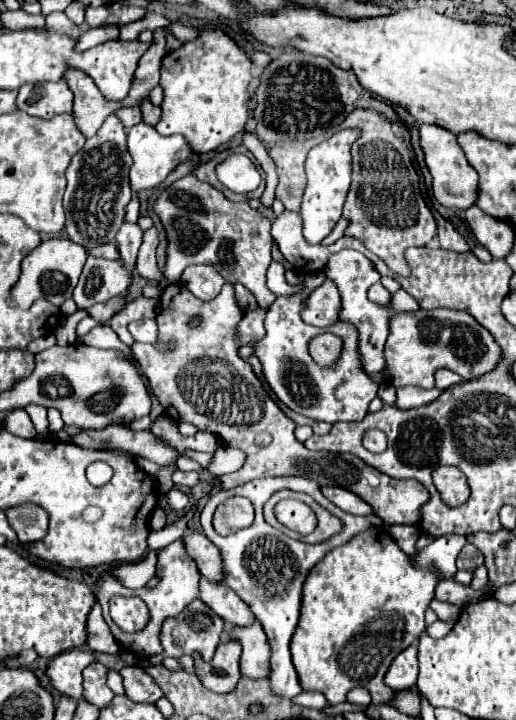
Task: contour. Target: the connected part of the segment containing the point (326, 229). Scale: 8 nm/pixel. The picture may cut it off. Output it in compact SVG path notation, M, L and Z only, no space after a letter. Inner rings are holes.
M345 129L335 133L331 139L313 147L307 155L305 172L307 185L301 201L303 217L303 237L307 243L321 243L342 217L343 201L351 181L351 143L359 137L357 129Z

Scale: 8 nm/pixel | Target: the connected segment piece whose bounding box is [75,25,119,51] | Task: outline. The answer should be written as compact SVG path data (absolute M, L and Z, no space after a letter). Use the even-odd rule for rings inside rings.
M103 25L103 27L95 27L89 29L79 43L75 45L75 51L87 51L89 47L95 47L99 43L104 43L108 40L115 40L119 37L119 27L117 25Z

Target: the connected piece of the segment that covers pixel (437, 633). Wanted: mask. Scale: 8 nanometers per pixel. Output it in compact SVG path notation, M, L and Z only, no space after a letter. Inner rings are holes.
M437 620L428 628L428 632L432 638L438 639L447 635L452 628L453 625Z

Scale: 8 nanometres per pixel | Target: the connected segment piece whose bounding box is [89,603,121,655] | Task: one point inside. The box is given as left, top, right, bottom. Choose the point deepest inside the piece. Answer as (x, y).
(100, 639)

